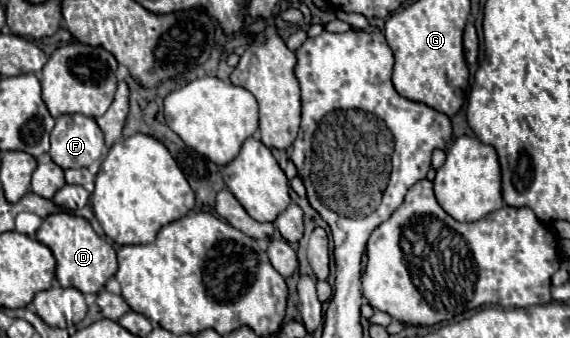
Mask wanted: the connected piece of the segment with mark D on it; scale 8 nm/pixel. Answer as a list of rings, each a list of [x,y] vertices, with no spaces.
[[[51,213],[43,219],[35,237],[53,251],[57,259],[55,277],[61,287],[75,287],[81,293],[99,293],[105,287],[107,279],[117,271],[115,249],[103,241],[83,217],[71,213]]]

